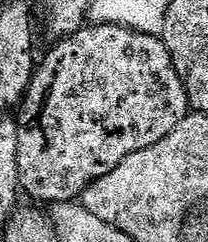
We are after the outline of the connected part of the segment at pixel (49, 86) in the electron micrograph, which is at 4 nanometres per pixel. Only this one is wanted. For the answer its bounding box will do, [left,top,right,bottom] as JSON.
[17,23,189,205]

